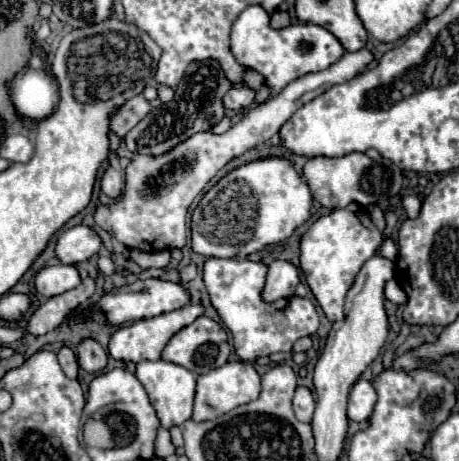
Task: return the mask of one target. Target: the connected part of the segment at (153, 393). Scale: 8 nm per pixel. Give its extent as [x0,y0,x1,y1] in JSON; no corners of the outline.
[135,360,197,428]

